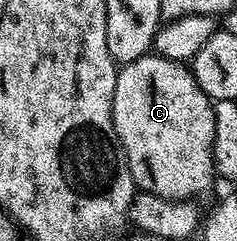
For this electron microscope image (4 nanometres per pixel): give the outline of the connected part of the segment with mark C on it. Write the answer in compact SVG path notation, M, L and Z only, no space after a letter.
M147 53L136 62L125 64L116 77L112 117L138 191L150 191L165 199L194 201L197 195L204 194L216 183L212 157L212 141L216 133L214 103L206 96L204 89L196 85L193 70L186 63L177 63L157 53Z

